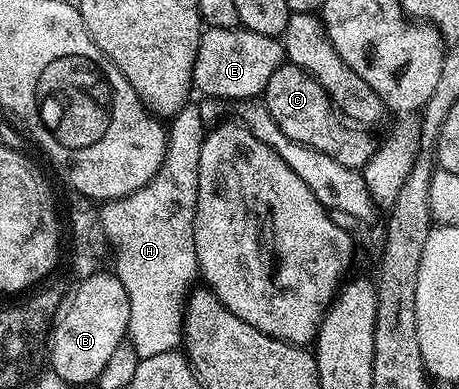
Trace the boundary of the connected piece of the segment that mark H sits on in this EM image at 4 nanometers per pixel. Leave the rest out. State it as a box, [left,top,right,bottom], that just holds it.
[99,102,206,358]

